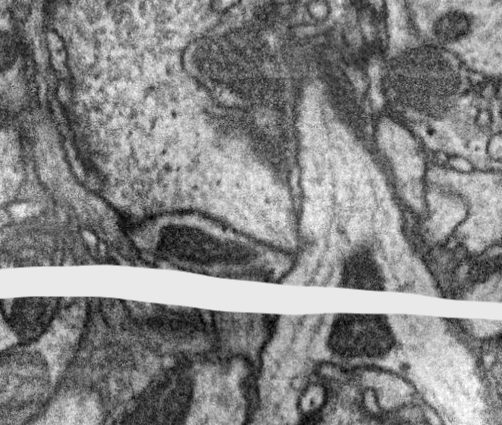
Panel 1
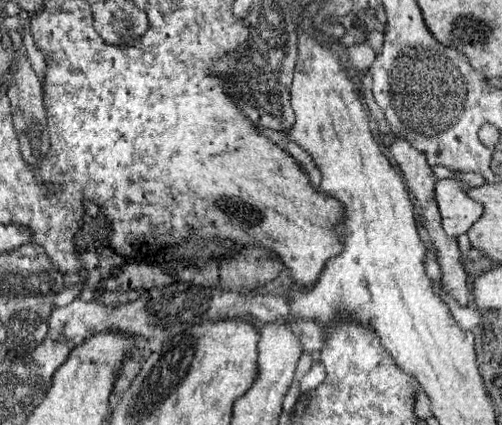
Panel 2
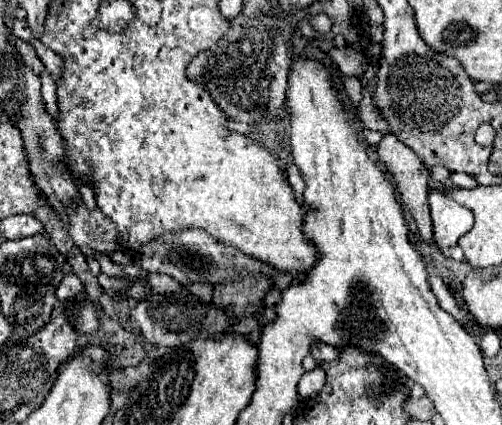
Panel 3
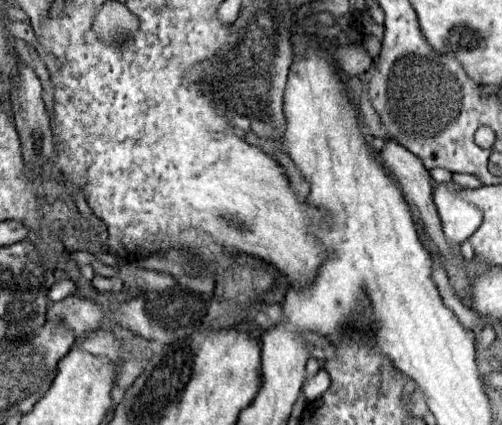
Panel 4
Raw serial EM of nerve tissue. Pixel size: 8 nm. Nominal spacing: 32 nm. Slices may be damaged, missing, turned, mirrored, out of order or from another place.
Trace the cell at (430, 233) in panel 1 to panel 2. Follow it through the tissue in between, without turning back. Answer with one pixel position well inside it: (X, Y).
(460, 211)

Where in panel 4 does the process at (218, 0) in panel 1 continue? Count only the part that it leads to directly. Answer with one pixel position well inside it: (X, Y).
(229, 8)

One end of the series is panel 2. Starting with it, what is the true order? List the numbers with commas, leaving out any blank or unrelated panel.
2, 4, 3, 1

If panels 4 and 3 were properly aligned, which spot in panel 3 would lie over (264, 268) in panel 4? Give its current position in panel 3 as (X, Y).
(262, 269)

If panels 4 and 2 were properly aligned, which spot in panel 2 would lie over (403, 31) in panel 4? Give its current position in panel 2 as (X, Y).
(406, 26)

